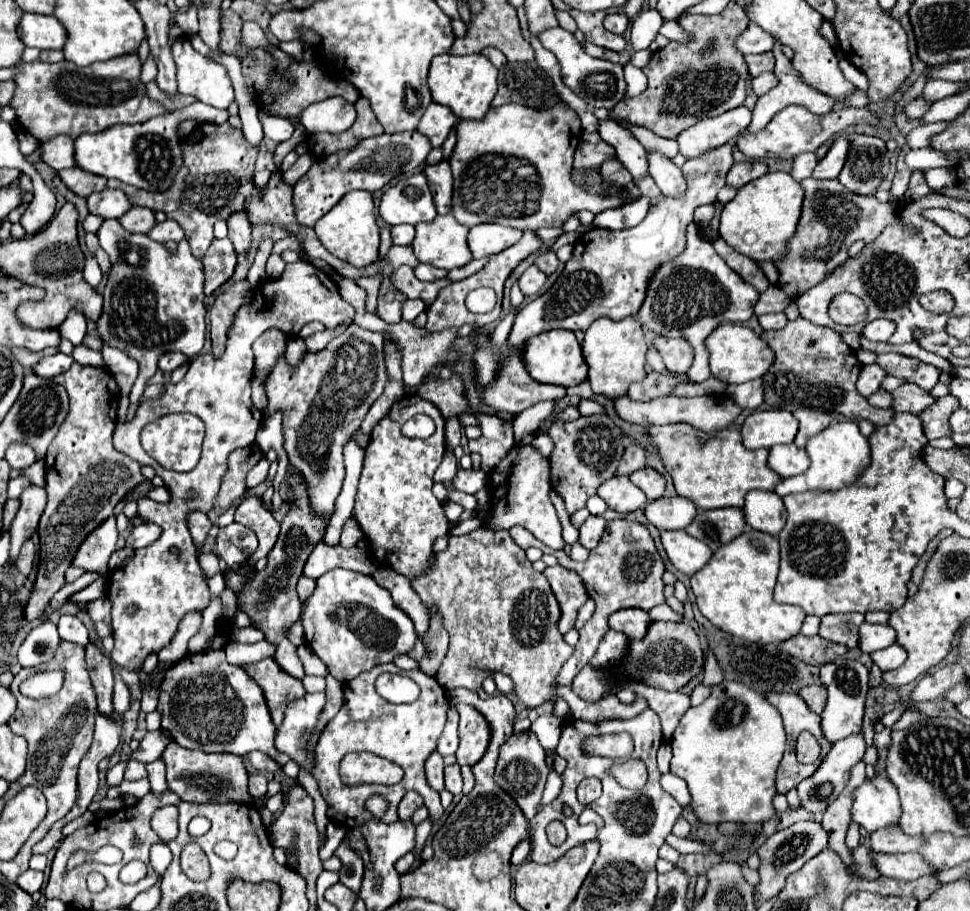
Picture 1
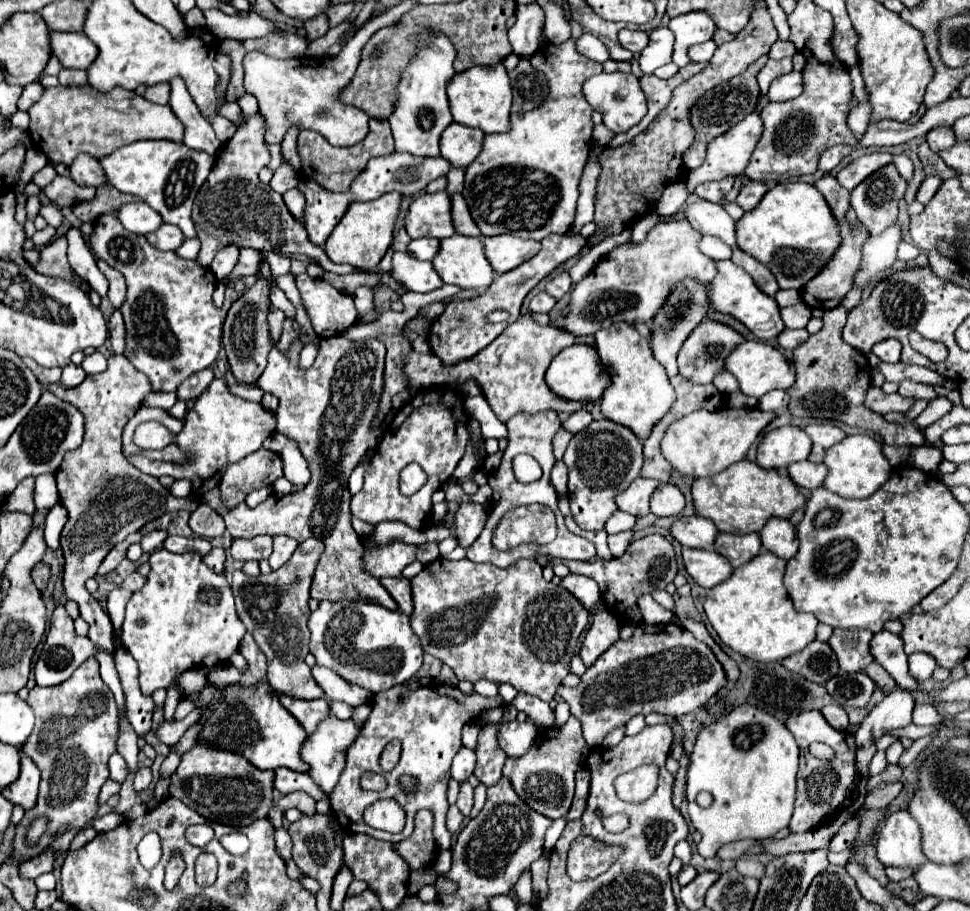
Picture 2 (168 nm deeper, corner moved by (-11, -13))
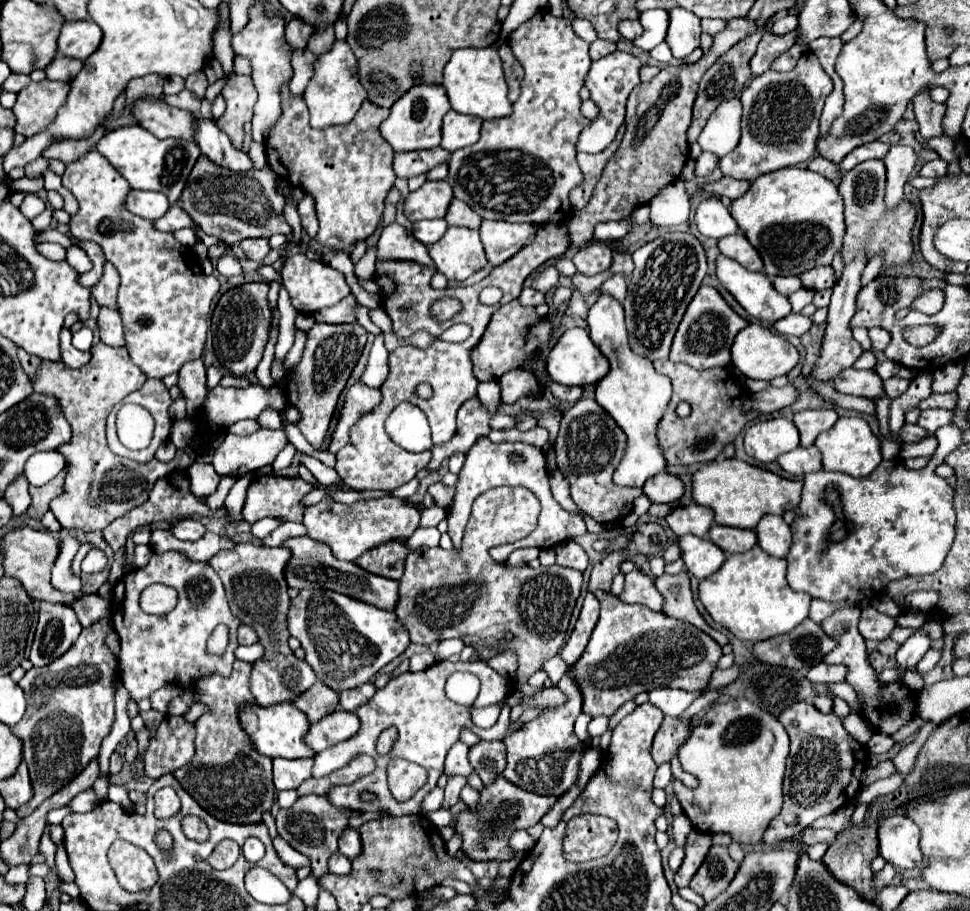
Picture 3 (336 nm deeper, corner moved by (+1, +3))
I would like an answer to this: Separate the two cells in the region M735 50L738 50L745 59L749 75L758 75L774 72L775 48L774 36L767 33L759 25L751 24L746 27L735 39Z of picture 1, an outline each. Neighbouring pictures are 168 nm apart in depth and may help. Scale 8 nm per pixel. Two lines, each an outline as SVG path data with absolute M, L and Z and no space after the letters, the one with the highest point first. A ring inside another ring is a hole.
M751 24L738 35L734 45L743 56L767 53L775 48L775 38L759 25Z
M773 51L745 55L743 56L743 59L745 59L749 75L752 77L758 77L758 75L774 72L775 55Z

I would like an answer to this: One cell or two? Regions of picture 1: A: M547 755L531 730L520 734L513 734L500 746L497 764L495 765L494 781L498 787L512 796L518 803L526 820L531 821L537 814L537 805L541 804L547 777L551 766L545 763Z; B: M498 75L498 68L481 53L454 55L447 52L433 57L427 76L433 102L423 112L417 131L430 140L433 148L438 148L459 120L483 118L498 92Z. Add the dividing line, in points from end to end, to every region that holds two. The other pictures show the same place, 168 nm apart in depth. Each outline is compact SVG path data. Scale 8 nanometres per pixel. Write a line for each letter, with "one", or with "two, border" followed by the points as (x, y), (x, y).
A: one
B: two, border (432, 102), (447, 106), (458, 120)

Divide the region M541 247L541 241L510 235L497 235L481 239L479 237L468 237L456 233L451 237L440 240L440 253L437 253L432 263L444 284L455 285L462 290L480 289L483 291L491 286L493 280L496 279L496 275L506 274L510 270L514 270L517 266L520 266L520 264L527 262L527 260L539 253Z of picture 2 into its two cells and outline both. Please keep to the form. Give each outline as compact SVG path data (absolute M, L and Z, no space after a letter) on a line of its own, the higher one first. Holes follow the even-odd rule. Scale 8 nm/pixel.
M453 234L451 237L440 240L440 253L432 260L435 271L444 284L455 285L462 290L485 290L496 279L496 273L484 250L484 239Z
M510 235L484 237L484 250L496 275L506 274L541 250L541 241Z

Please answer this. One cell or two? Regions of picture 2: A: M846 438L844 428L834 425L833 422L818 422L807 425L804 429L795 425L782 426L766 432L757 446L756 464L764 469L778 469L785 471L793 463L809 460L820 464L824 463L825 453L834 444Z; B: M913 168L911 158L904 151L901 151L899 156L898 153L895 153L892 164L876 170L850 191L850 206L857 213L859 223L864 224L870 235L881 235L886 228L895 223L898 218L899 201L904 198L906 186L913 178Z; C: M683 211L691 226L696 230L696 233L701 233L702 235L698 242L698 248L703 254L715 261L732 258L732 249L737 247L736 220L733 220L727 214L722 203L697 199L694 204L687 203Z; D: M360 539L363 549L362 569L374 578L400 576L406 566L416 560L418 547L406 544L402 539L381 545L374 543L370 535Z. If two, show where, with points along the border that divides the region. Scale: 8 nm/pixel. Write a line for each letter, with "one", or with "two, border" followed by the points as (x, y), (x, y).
A: two, border (804, 429), (811, 441), (808, 458)
B: two, border (893, 163), (897, 174), (907, 184)
C: two, border (702, 235), (716, 236), (731, 249)
D: one

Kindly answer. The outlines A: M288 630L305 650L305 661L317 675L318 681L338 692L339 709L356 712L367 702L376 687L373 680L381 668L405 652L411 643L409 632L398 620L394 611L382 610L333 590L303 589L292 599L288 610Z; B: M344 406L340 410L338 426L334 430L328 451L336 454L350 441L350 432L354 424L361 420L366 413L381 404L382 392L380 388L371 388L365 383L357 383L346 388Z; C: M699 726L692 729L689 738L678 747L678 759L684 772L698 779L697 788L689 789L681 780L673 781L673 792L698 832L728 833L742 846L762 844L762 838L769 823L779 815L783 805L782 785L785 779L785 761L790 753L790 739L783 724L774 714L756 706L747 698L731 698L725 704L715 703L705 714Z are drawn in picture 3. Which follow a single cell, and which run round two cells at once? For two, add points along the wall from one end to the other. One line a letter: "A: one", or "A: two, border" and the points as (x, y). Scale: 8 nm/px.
A: two, border (372, 681), (369, 680), (354, 687), (341, 689), (338, 692)
B: one
C: one

